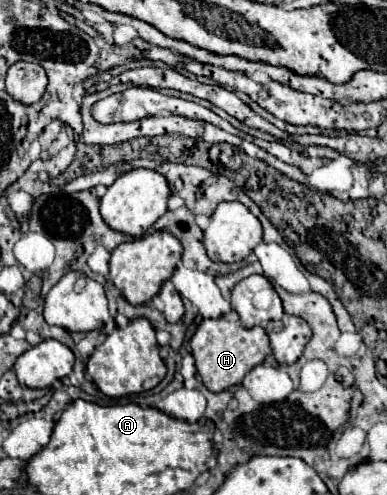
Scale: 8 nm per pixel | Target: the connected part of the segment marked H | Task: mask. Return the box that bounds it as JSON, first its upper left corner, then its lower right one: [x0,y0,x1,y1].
[190,311,270,393]

